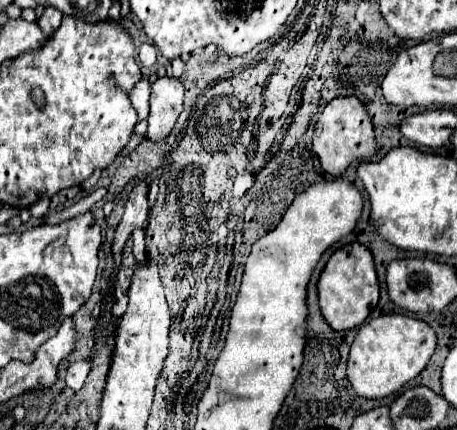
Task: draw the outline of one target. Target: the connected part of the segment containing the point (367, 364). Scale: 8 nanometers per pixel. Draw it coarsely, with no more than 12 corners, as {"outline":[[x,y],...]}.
{"outline":[[383,315],[359,329],[347,377],[383,399],[415,379],[437,345],[421,319]]}

